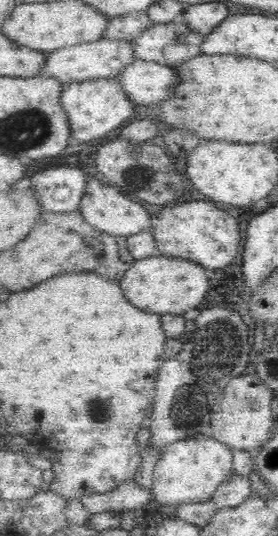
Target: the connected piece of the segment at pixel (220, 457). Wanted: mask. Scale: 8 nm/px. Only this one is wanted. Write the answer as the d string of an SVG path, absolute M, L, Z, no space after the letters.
M207 432L176 441L161 452L153 471L152 504L162 513L174 513L184 503L212 500L218 485L233 471L233 450L219 443Z

